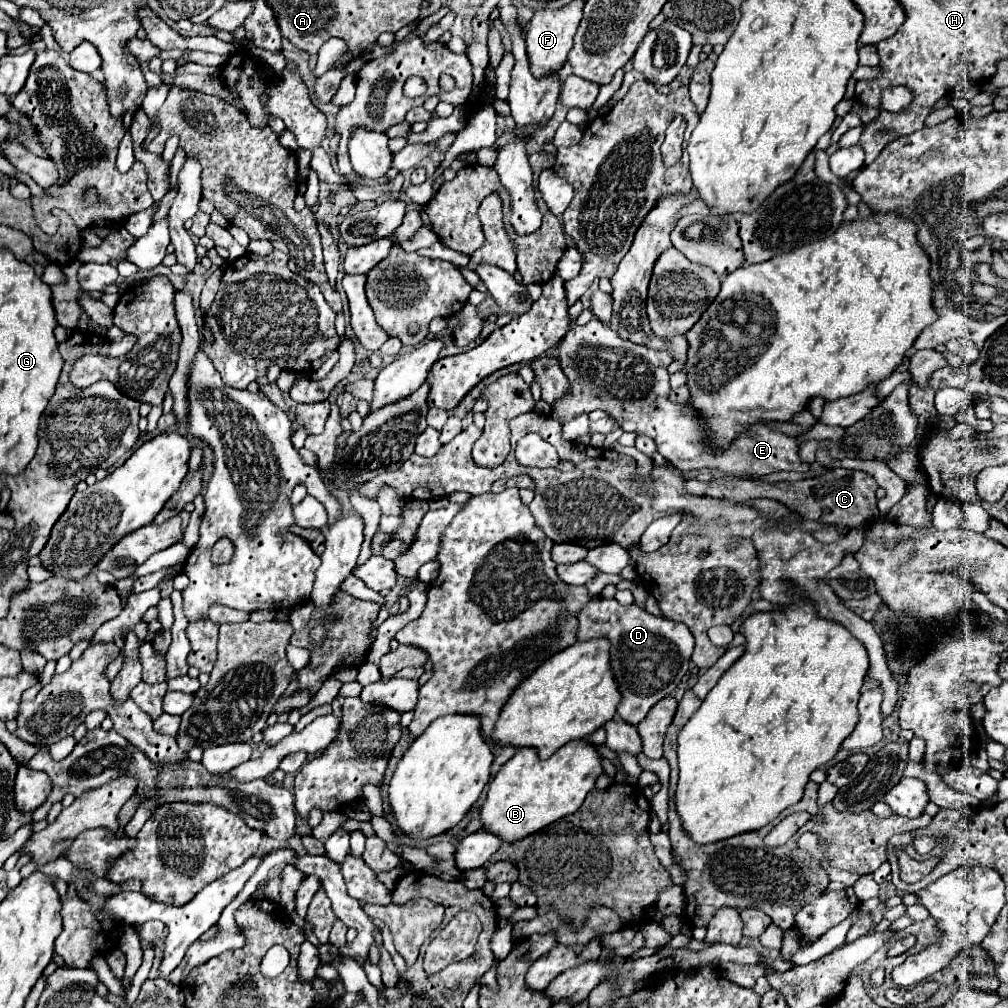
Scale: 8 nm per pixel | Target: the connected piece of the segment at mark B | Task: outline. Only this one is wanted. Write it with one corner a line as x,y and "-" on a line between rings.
585,740
565,744
547,760
537,760
535,748
521,748
501,766
495,780
489,784
487,800
479,810
483,830
497,834
497,838
509,844
531,836
551,822
573,814
583,804
601,772
601,756

